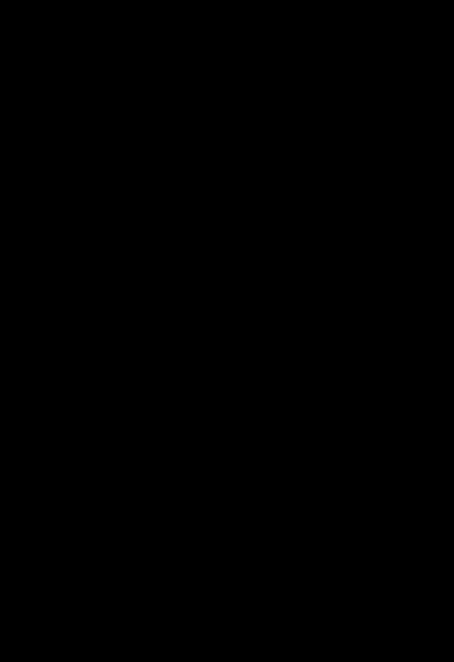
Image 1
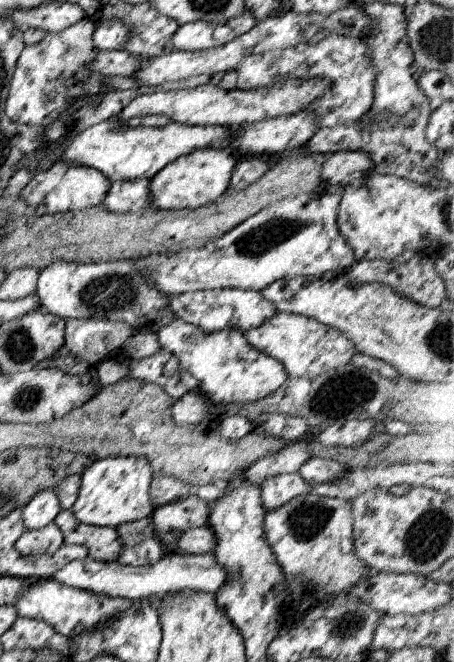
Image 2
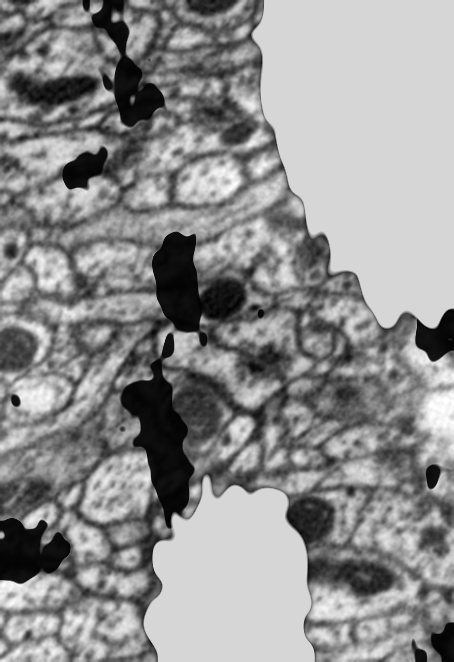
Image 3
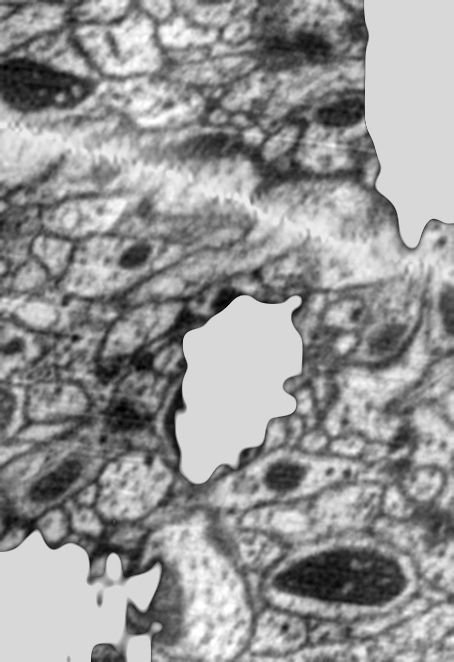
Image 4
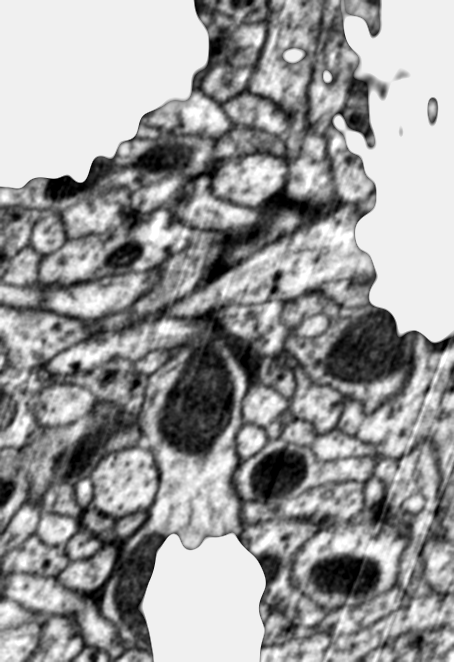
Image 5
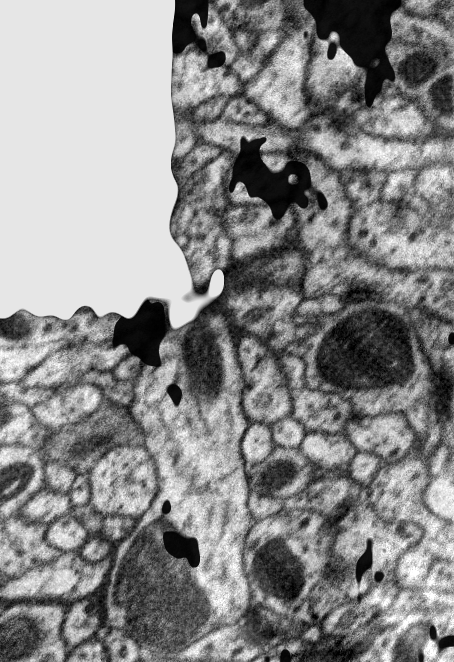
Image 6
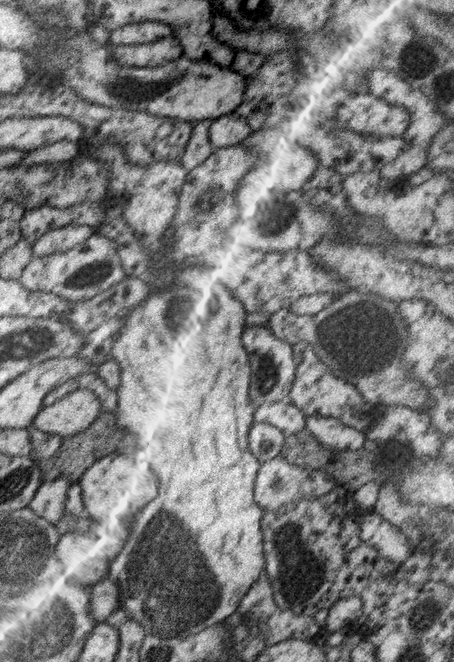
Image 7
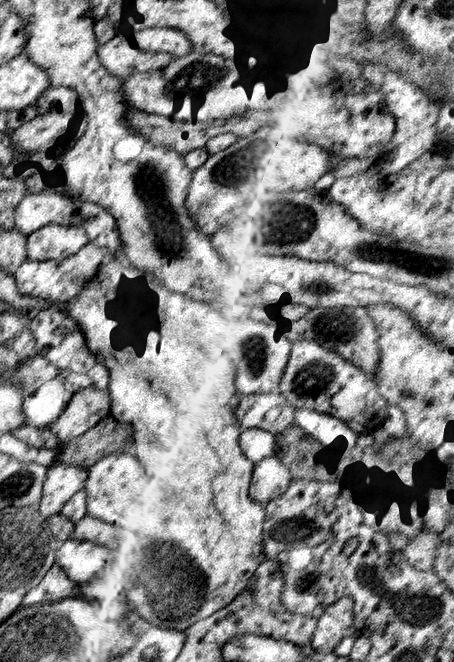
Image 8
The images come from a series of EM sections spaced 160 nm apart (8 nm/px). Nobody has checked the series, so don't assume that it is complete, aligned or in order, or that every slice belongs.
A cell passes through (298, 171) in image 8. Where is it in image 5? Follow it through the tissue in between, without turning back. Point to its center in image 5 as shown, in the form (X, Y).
(251, 181)

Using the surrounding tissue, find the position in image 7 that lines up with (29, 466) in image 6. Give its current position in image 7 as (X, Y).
(24, 475)

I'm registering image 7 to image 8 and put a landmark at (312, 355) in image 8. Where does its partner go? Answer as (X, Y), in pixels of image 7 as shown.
(314, 355)

